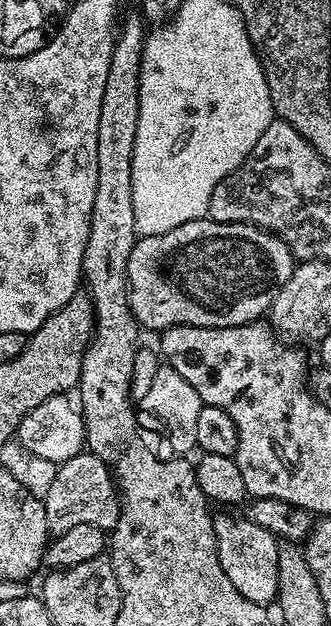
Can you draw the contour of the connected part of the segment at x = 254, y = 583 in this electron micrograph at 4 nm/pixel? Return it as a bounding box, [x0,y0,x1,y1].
[213,511,279,606]

